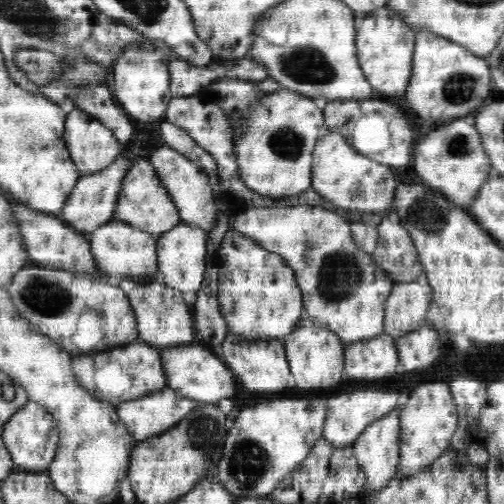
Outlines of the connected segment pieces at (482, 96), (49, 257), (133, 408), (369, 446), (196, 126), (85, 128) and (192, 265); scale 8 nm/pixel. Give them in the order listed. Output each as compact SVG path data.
M419 29L413 54L413 71L409 86L406 87L404 100L408 106L424 120L450 120L476 112L484 106L493 90L489 64L482 56L476 56L467 48L436 36L433 32Z
M13 202L13 215L17 217L17 224L20 224L29 263L52 267L72 274L94 273L96 276L102 275L100 270L97 270L97 263L90 248L88 235L74 230L58 214L32 210Z
M170 387L161 391L150 393L150 396L143 396L136 400L129 400L116 406L118 410L120 422L123 422L128 432L134 436L136 442L138 440L146 440L148 436L160 434L169 431L174 424L178 424L186 414L190 414L194 408L198 406L198 402L191 398L180 395L176 390Z
M392 411L381 419L369 424L361 436L353 443L354 456L366 475L366 490L368 493L375 493L390 484L390 481L397 475L397 466L400 454L400 423L399 412Z
M197 95L172 97L163 120L172 121L189 133L190 138L196 141L206 152L209 152L217 161L217 177L223 190L230 190L236 195L236 201L243 202L244 207L268 208L276 204L276 198L262 196L250 190L241 180L240 168L237 168L237 155L234 152L233 136L230 130L230 121L226 113L212 103L199 100Z
M68 109L64 135L71 159L84 176L108 168L124 150L105 124L80 109Z
M181 222L168 232L159 235L157 240L158 278L168 287L181 291L186 304L194 305L198 300L196 292L199 290L202 280L204 280L204 272L207 270L204 264L205 256L208 253L206 233L207 231L204 229Z

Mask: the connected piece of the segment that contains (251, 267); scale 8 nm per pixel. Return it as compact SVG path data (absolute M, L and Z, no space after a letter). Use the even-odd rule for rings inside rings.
M230 228L222 242L221 247L216 251L219 271L217 291L220 314L226 321L227 330L234 333L236 337L244 337L248 341L272 338L280 340L290 335L305 317L303 296L293 269L278 253L262 248L262 245L236 229Z

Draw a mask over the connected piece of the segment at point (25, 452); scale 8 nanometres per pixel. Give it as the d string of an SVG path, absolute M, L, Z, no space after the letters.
M28 401L19 408L3 426L1 434L6 449L12 456L17 470L41 472L57 456L59 448L59 428L56 419L47 411L47 407L34 401Z

